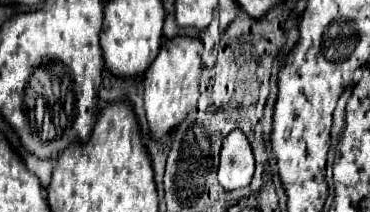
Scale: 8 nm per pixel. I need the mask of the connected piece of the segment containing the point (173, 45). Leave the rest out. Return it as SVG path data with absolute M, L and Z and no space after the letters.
M177 36L171 40L163 40L163 46L143 74L145 86L145 112L151 134L161 138L171 128L179 126L183 116L197 104L199 100L199 74L201 74L201 54L203 44L195 36Z

